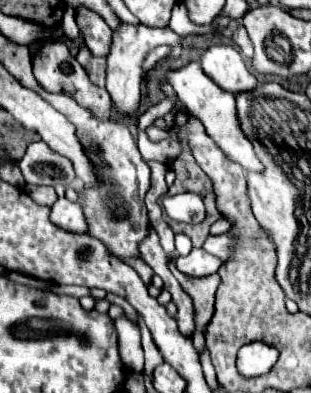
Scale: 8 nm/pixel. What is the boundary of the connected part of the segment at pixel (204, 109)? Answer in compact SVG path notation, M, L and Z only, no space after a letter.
M198 61L182 67L180 71L170 71L168 79L170 79L170 85L174 87L174 91L178 93L178 97L182 99L182 103L204 125L208 137L212 137L212 141L218 145L218 149L222 149L224 157L228 161L242 165L244 171L262 173L262 163L258 161L258 157L250 145L250 139L246 137L246 133L242 133L242 127L238 125L238 109L236 109L236 97L234 95L220 89L210 77L206 77Z

